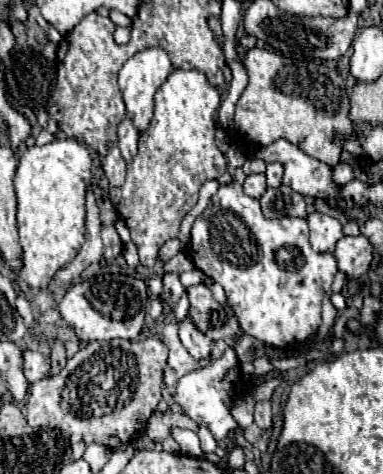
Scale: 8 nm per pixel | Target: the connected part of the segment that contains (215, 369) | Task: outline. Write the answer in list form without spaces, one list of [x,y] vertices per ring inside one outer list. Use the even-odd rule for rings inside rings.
[[[228,348],[214,364],[208,364],[196,372],[186,374],[176,386],[174,400],[180,404],[184,414],[188,414],[196,424],[206,426],[216,440],[224,440],[234,430],[238,430],[238,422],[230,416],[230,406],[226,406],[228,398],[238,396],[238,386],[240,386],[238,358],[234,349]]]

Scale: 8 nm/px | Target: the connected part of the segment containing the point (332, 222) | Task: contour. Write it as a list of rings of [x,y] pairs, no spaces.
[[[312,212],[308,216],[308,226],[310,226],[310,244],[316,252],[334,252],[336,242],[340,238],[344,238],[344,230],[340,220],[320,214],[320,212]]]

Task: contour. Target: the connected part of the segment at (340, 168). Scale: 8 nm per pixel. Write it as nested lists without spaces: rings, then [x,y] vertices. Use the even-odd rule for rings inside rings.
[[[338,164],[334,166],[334,182],[336,184],[344,184],[348,180],[352,180],[354,176],[354,166],[352,164]]]

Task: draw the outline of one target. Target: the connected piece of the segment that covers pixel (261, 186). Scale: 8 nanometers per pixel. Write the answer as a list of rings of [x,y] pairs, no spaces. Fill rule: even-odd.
[[[250,174],[250,176],[246,176],[244,192],[258,200],[262,196],[262,192],[266,192],[266,176],[264,174]]]

